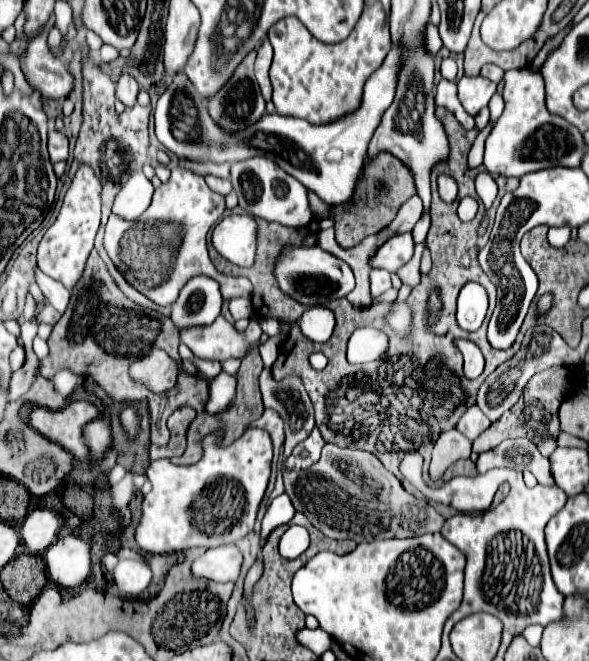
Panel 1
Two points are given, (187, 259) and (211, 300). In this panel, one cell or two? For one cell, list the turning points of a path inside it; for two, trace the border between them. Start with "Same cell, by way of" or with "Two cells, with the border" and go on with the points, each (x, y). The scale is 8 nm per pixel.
Two cells, with the border (170, 307), (179, 297), (183, 286), (193, 276), (198, 275), (209, 276), (209, 278), (216, 280), (220, 285), (224, 301)

